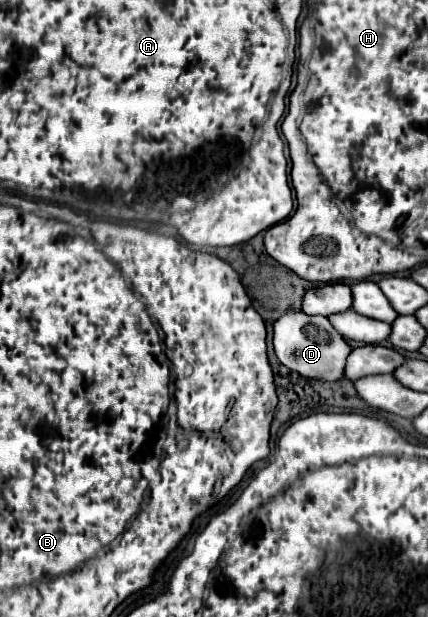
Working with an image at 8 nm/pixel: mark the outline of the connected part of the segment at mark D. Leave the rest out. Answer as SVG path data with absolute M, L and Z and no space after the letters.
M285 313L277 323L275 323L275 353L279 361L297 371L303 377L309 379L321 379L321 381L339 381L345 375L345 359L349 357L349 351L353 349L347 339L341 337L333 329L327 317L321 315L305 315L305 313Z

